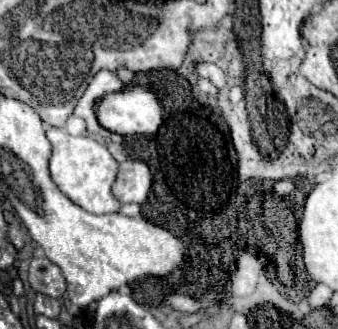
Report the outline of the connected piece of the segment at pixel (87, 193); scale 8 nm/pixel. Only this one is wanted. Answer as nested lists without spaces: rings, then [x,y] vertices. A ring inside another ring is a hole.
[[[49,128],[47,140],[51,142],[49,156],[49,172],[55,186],[77,206],[91,214],[107,214],[117,212],[121,208],[115,198],[111,198],[111,186],[117,174],[117,160],[109,154],[107,146],[99,144],[89,136],[71,136],[61,128]]]

